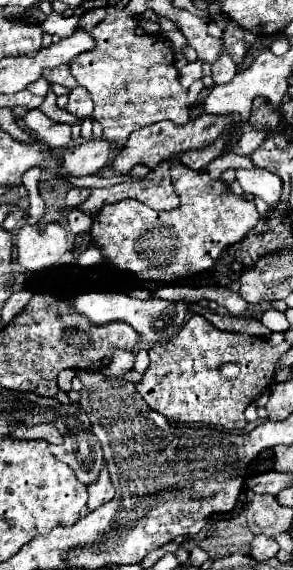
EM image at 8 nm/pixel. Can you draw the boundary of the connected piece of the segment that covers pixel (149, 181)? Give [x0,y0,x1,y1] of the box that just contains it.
[79,161,179,213]

